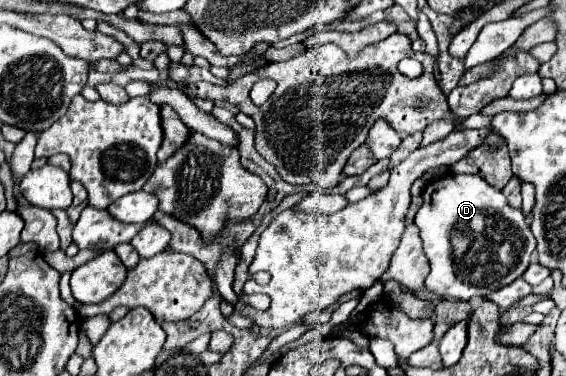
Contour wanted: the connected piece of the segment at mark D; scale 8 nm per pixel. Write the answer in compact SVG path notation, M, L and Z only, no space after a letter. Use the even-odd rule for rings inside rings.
M449 174L426 184L415 226L421 230L423 248L431 264L425 286L453 300L487 296L511 284L525 272L535 250L523 212L509 208L505 196L485 184L481 176ZM465 234L469 238L485 236L487 244L465 244Z

